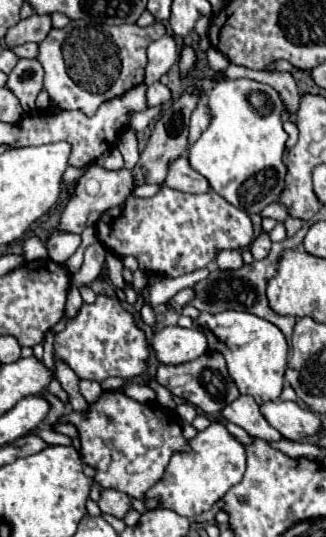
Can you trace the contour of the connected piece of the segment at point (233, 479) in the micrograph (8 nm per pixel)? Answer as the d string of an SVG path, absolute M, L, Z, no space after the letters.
M211 422L207 430L197 432L197 436L189 440L189 446L189 452L173 452L163 478L143 496L147 510L169 508L181 516L193 518L207 512L231 486L241 482L245 474L245 448L227 432L225 426Z

